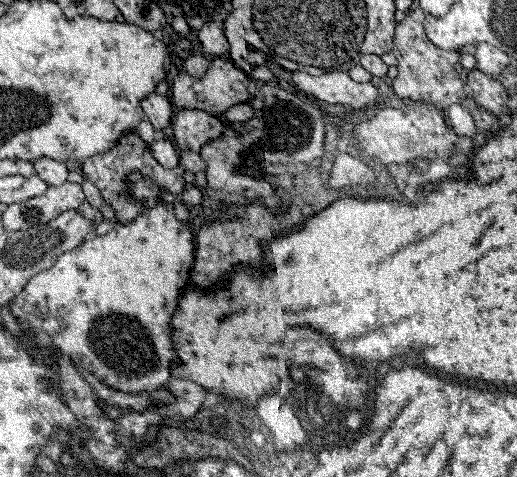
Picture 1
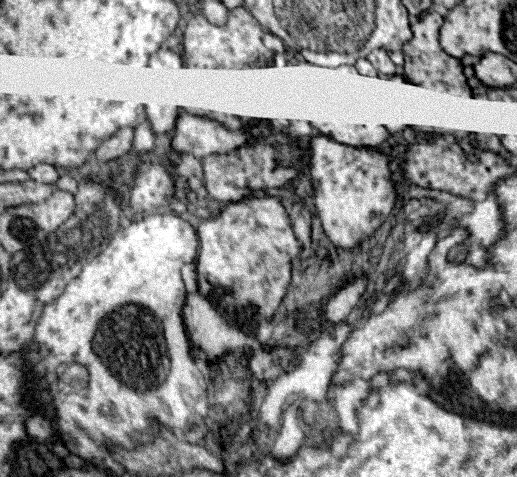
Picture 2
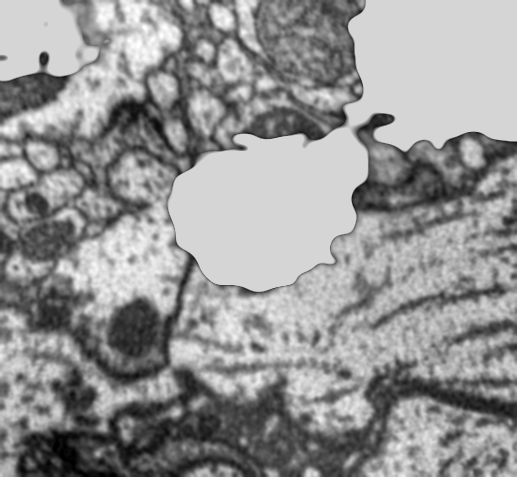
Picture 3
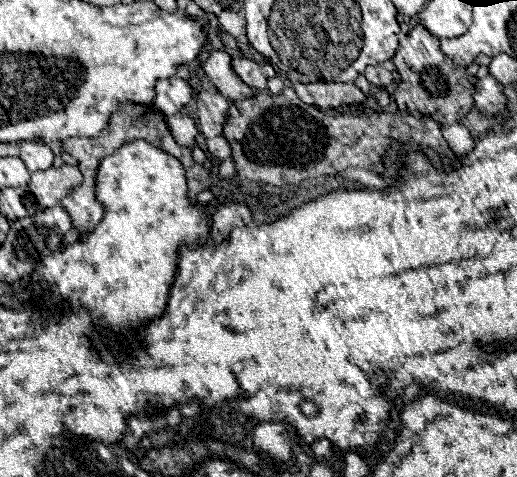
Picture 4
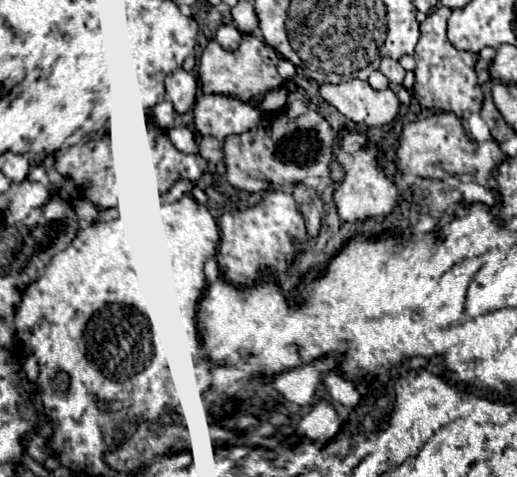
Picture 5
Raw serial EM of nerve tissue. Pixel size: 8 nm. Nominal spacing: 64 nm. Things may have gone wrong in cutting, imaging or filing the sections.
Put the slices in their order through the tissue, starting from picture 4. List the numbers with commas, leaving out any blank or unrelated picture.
4, 3, 1, 5, 2

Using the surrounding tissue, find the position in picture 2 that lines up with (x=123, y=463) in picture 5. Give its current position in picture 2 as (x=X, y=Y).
(x=144, y=472)

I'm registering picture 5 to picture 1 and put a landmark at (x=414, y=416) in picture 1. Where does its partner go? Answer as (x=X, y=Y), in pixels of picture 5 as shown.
(x=435, y=427)

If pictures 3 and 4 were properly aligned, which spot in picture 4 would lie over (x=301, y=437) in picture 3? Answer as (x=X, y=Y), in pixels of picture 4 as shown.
(x=306, y=428)

